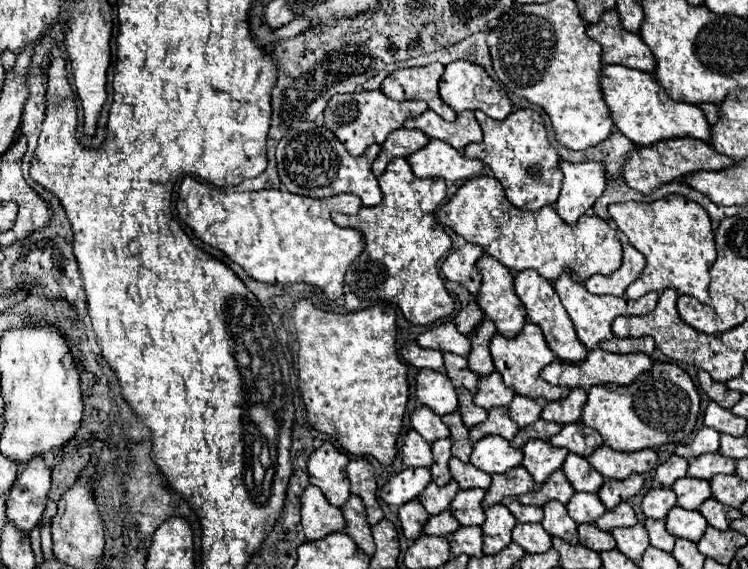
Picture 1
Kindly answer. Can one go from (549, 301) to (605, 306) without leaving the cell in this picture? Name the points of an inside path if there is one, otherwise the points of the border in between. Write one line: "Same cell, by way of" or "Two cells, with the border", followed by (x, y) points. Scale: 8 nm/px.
Two cells, with the border (553, 282), (554, 291), (560, 297), (564, 309), (572, 320), (577, 338), (580, 339), (582, 345), (589, 352)

